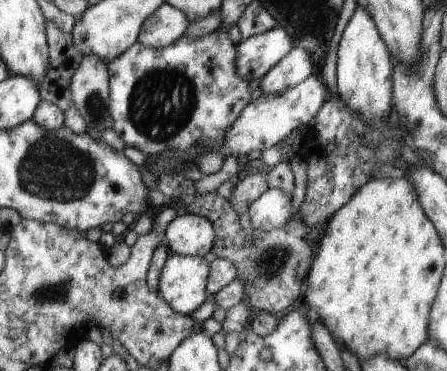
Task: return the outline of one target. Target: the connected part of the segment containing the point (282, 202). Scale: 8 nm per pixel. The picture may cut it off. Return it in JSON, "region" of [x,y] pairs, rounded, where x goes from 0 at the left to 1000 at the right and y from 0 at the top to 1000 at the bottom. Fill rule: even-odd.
{"region":[[[602,507],[557,553],[555,571],[566,620],[602,625],[629,615],[662,574],[651,563],[653,531],[617,507]]]}

